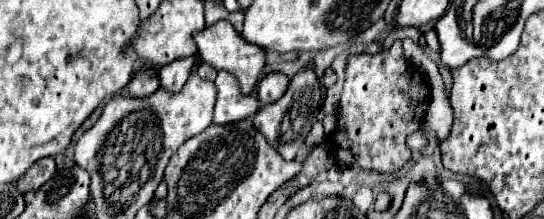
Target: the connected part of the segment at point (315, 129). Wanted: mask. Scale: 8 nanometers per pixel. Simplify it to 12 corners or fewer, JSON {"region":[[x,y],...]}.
{"region":[[322,122],[313,124],[305,140],[308,147],[317,147],[326,134]]}

